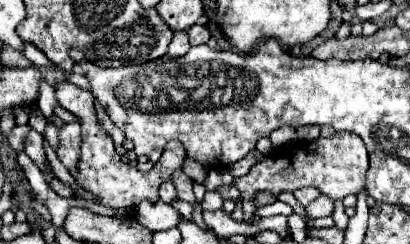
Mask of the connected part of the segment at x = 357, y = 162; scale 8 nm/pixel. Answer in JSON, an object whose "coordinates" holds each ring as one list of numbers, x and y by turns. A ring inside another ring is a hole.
{"coordinates":[[336,132,330,138,316,138,310,144,296,144,292,152,270,156,250,168,250,172,242,178,234,178,234,186,242,194,242,208,244,208,244,220,250,222,252,212,256,212,256,206,252,204,252,198,260,190,268,190,274,196,280,192,294,192,304,186,314,186,322,194,330,196,332,200,342,200,348,194,358,194,364,188,368,172,368,152,364,148,364,142,360,136,352,132]]}

